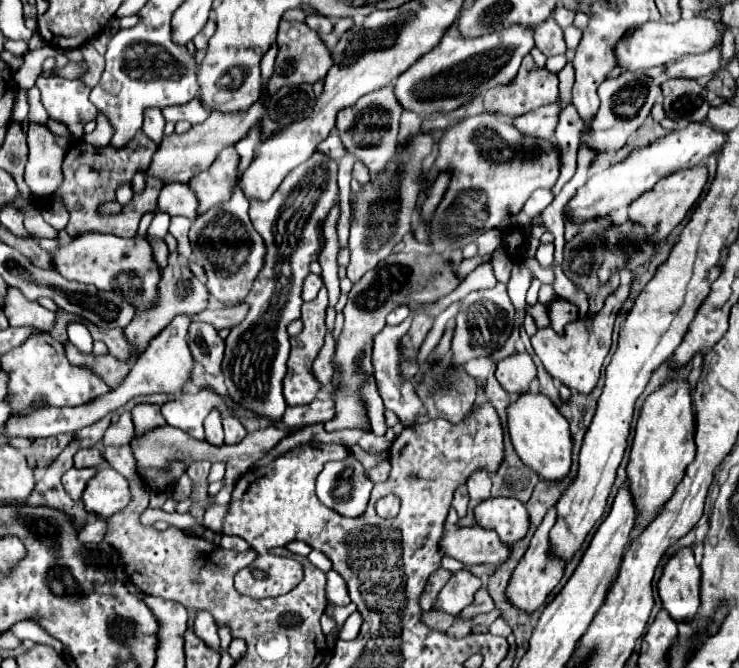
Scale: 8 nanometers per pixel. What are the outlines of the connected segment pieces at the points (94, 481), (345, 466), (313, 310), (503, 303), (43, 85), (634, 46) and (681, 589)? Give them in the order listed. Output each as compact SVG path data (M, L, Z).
M109 466L99 468L97 474L87 482L83 492L87 512L99 518L113 516L125 504L129 504L129 500L131 492L127 480Z
M353 456L325 464L317 478L317 498L347 518L359 518L365 512L371 488L371 480Z
M321 288L317 298L311 302L303 302L301 306L301 320L303 320L303 332L295 338L291 338L291 356L287 362L287 374L283 378L283 394L287 400L287 406L303 406L303 404L311 404L317 398L317 392L321 388L321 384L317 380L313 380L313 372L311 372L311 364L317 358L321 346L323 346L323 338L325 338L325 310L327 310L327 290Z
M497 284L491 290L479 290L471 292L463 302L461 310L457 314L457 328L453 336L453 346L451 346L451 364L465 364L471 358L477 356L489 356L491 352L499 350L505 340L509 338L511 330L515 324L515 306L511 304L507 296L507 286Z
M41 76L37 86L49 118L67 126L71 136L81 140L85 136L83 126L99 114L99 110L89 102L91 88L83 80L65 80L59 76Z
M691 18L691 20L679 20L675 24L667 24L663 20L659 22L647 22L635 30L629 30L613 48L615 60L619 68L625 70L649 70L661 64L675 62L683 54L701 54L713 48L719 42L719 24L705 20L705 18Z
M683 548L665 564L657 584L663 610L667 610L675 622L693 622L699 610L699 586L701 572L693 550Z

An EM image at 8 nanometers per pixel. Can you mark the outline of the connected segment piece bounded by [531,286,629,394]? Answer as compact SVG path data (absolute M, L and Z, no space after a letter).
M629 286L617 288L607 300L605 306L597 312L595 322L591 326L591 330L587 330L581 322L573 322L565 328L565 334L559 336L557 332L553 332L553 328L545 328L545 330L537 330L537 334L531 338L533 350L539 356L539 360L543 362L545 370L559 380L561 384L565 384L569 390L579 392L579 394L591 394L599 374L601 374L601 366L603 360L611 348L611 334L613 334L613 324L617 318L617 312L621 308L621 304L627 300L629 296Z

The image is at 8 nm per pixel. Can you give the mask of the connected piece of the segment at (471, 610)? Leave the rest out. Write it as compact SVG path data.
M479 588L477 594L475 594L473 604L471 604L469 608L465 608L465 612L461 612L461 616L463 616L463 618L475 618L477 614L489 612L489 610L493 610L493 608L495 608L495 602L491 600L487 588Z

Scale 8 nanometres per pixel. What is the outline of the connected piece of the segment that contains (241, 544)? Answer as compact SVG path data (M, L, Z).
M223 534L221 536L221 542L219 542L219 546L221 548L227 548L227 550L249 550L249 544L245 544L245 540L241 540L241 538L237 538L237 536L227 536L227 534Z

